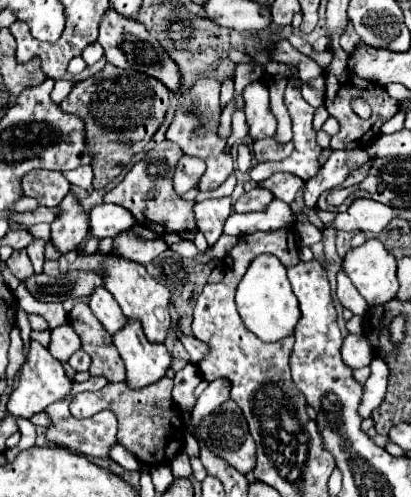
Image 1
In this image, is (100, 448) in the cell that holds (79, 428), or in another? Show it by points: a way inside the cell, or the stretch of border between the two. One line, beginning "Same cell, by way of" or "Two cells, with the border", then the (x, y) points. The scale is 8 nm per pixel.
Same cell, by way of (90, 437)

